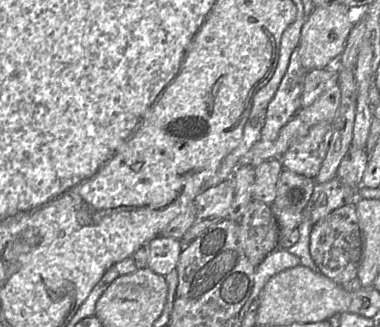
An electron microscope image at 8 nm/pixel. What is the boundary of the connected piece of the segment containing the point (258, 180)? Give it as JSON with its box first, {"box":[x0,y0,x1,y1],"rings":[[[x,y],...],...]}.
{"box":[253,158,284,205],"rings":[[[279,158],[263,161],[255,166],[253,200],[271,205],[276,198],[276,184],[284,169]]]}

